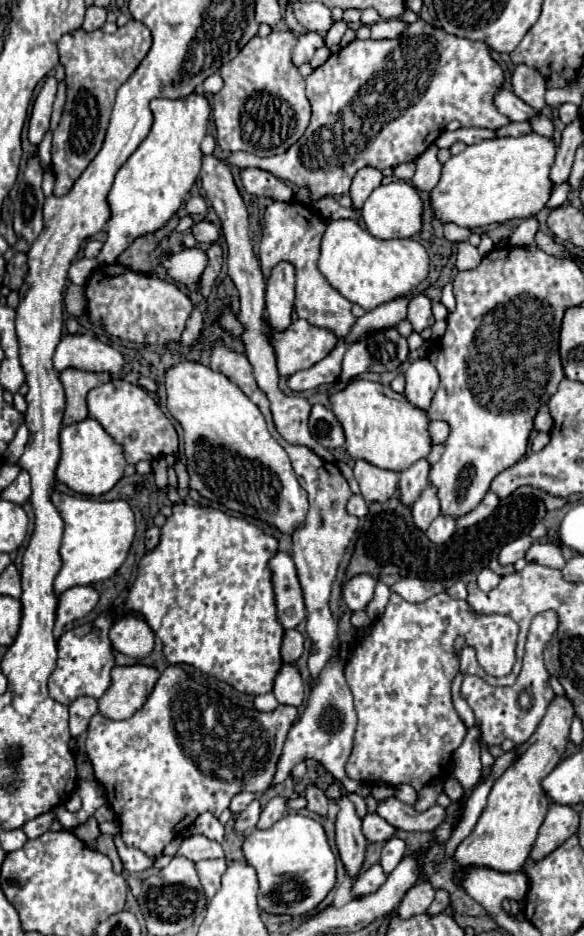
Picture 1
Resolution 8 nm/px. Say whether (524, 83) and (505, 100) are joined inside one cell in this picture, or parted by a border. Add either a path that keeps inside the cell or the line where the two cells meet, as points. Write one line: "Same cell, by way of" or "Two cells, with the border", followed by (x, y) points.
Two cells, with the border (512, 90), (519, 98), (521, 98), (521, 100), (523, 100), (523, 102), (526, 102), (531, 108), (540, 111)

